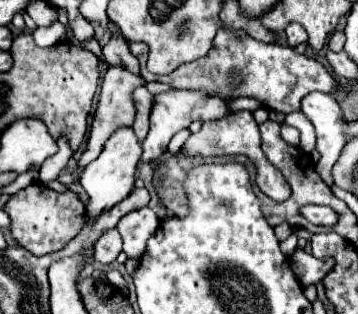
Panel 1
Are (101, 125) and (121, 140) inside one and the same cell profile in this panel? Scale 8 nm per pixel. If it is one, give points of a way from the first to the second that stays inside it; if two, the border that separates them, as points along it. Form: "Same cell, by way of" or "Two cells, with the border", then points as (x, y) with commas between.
Two cells, with the border (79, 177), (84, 169), (100, 156), (106, 141), (118, 129), (122, 127), (131, 128)

